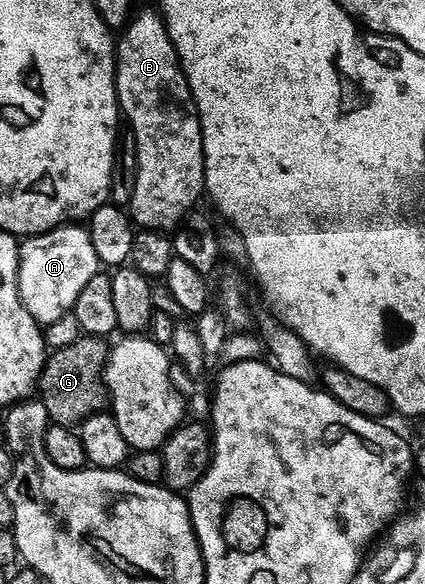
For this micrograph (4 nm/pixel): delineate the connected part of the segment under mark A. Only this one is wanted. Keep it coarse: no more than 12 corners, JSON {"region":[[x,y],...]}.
{"region":[[80,223],[19,242],[18,291],[41,326],[101,272]]}

